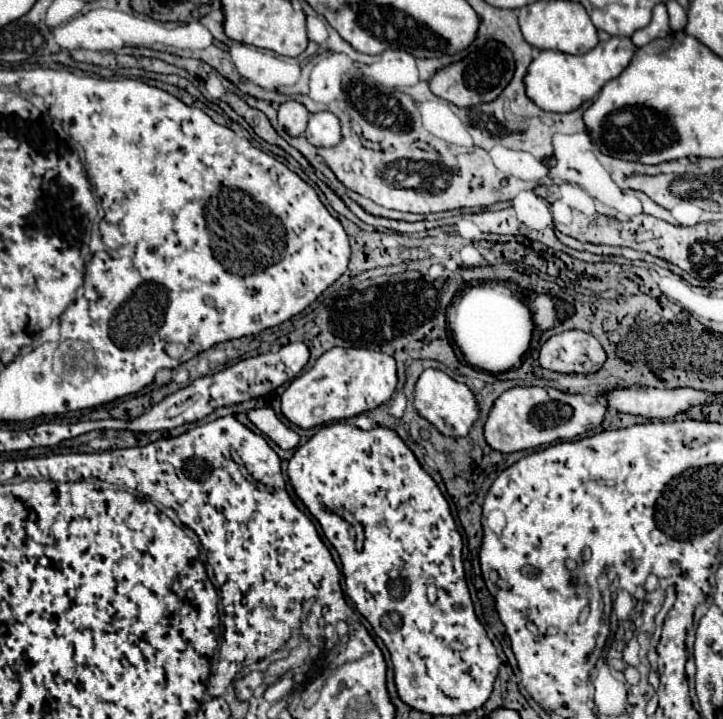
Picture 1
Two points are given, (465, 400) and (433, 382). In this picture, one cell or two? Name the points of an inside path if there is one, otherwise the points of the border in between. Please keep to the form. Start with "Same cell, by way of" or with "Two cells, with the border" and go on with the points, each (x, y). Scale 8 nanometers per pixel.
Same cell, by way of (450, 394)

